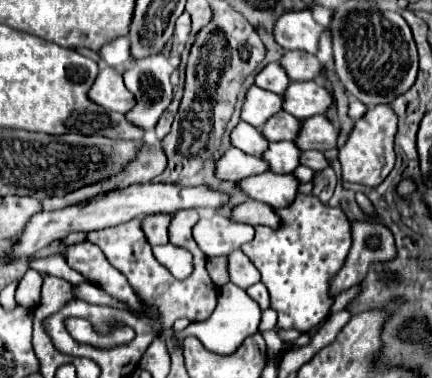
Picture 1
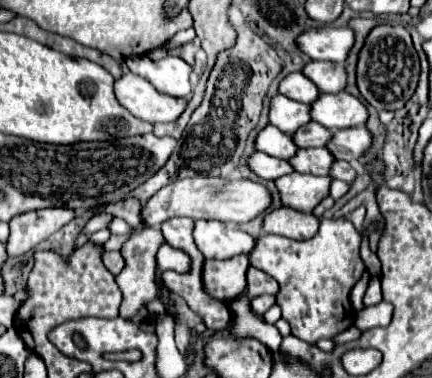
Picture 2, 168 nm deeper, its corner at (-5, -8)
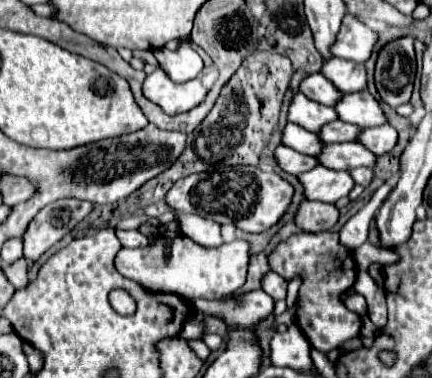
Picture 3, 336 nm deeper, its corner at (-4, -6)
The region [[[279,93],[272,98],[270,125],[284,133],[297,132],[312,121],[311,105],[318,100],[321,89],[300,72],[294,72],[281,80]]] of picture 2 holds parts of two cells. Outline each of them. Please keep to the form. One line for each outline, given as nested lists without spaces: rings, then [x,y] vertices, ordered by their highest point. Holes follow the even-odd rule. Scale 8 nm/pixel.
[[[294,72],[281,80],[279,93],[289,96],[292,100],[303,102],[303,104],[313,104],[321,95],[321,89],[300,72]]]
[[[281,93],[276,94],[271,101],[269,124],[284,133],[297,132],[300,127],[312,121],[311,104],[297,102]]]

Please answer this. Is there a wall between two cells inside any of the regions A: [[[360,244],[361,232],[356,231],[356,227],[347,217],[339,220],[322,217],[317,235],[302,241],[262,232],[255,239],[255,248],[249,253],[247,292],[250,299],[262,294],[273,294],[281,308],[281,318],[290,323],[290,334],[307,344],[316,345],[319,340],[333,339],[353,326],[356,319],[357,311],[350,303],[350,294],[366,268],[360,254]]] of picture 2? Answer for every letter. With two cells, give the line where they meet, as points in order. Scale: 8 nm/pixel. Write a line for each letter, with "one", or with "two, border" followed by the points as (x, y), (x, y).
A: two, border (250, 266), (265, 271), (277, 282), (279, 289), (276, 296)

